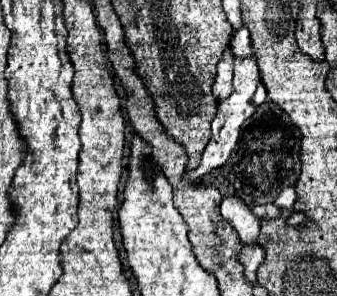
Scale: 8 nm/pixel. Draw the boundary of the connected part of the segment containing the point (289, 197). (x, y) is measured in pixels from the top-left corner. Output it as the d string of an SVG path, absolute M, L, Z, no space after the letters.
M286 188L286 190L282 190L280 194L278 194L278 198L274 200L274 204L276 206L280 206L280 208L292 208L294 204L296 204L296 192L294 192L294 188Z

